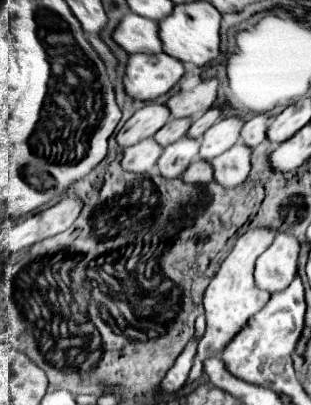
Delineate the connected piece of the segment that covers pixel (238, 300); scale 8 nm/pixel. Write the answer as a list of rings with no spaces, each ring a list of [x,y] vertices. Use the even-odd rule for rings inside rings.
[[[270,227],[248,229],[244,235],[238,237],[234,249],[224,259],[224,263],[220,265],[218,273],[210,281],[210,285],[208,285],[208,289],[204,293],[204,309],[206,309],[206,325],[208,327],[206,327],[206,333],[204,333],[200,345],[198,345],[198,353],[194,357],[186,385],[200,378],[203,372],[204,359],[206,357],[220,357],[220,353],[226,347],[226,343],[270,299],[270,293],[262,293],[262,289],[258,289],[254,285],[254,261],[272,243],[272,239],[274,239],[274,229],[270,229]]]

